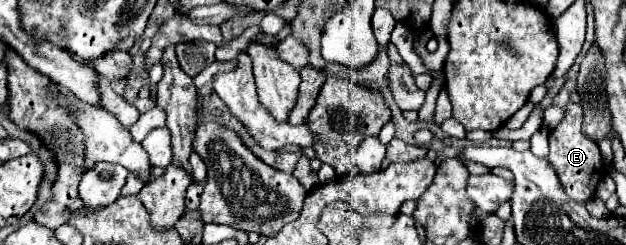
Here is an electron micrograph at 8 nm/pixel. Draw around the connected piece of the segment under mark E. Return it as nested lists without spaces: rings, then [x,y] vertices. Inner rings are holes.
[[[569,102],[565,118],[549,134],[549,158],[547,160],[553,166],[559,182],[563,184],[563,192],[571,200],[575,200],[579,204],[585,204],[589,198],[593,198],[595,186],[599,184],[599,180],[603,180],[605,170],[603,170],[603,160],[601,160],[597,144],[581,132],[581,124],[583,124],[583,108],[581,108],[581,104]]]

